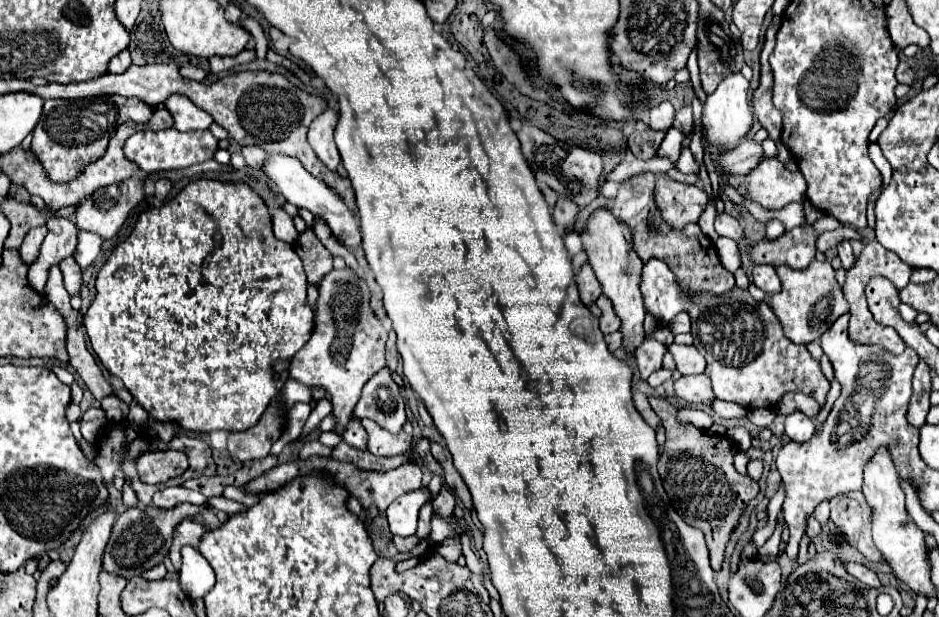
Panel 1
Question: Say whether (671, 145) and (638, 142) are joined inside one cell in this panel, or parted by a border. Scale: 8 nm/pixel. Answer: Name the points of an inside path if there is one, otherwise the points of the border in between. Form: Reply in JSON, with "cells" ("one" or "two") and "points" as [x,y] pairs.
{"cells":"two","points":[[654,158],[655,153],[657,152],[659,145],[661,144],[661,141],[663,141],[663,139],[665,138],[666,132]]}

